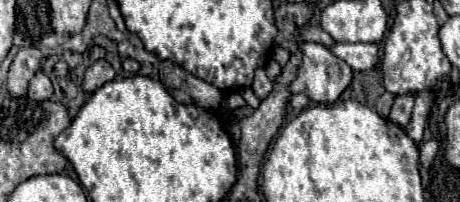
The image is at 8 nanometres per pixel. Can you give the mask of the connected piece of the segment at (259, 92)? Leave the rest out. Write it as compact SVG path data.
M257 67L257 71L255 71L255 79L253 79L253 85L251 85L251 87L253 87L253 93L255 93L259 99L265 99L265 97L271 93L273 83L267 79L263 67Z

